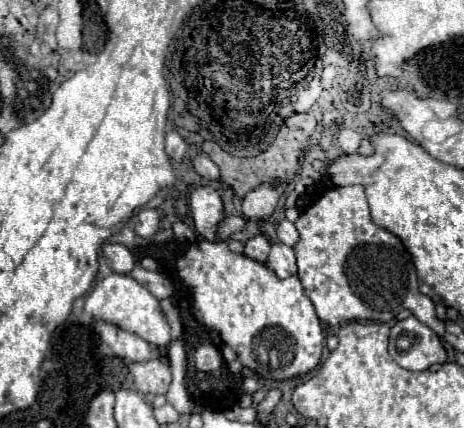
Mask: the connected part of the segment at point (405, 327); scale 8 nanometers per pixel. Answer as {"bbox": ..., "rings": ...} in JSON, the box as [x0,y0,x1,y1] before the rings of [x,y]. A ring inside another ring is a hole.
{"bbox":[388,316,448,370],"rings":[[[408,316],[392,326],[388,352],[406,370],[426,370],[432,364],[448,360],[442,338],[416,316]]]}

